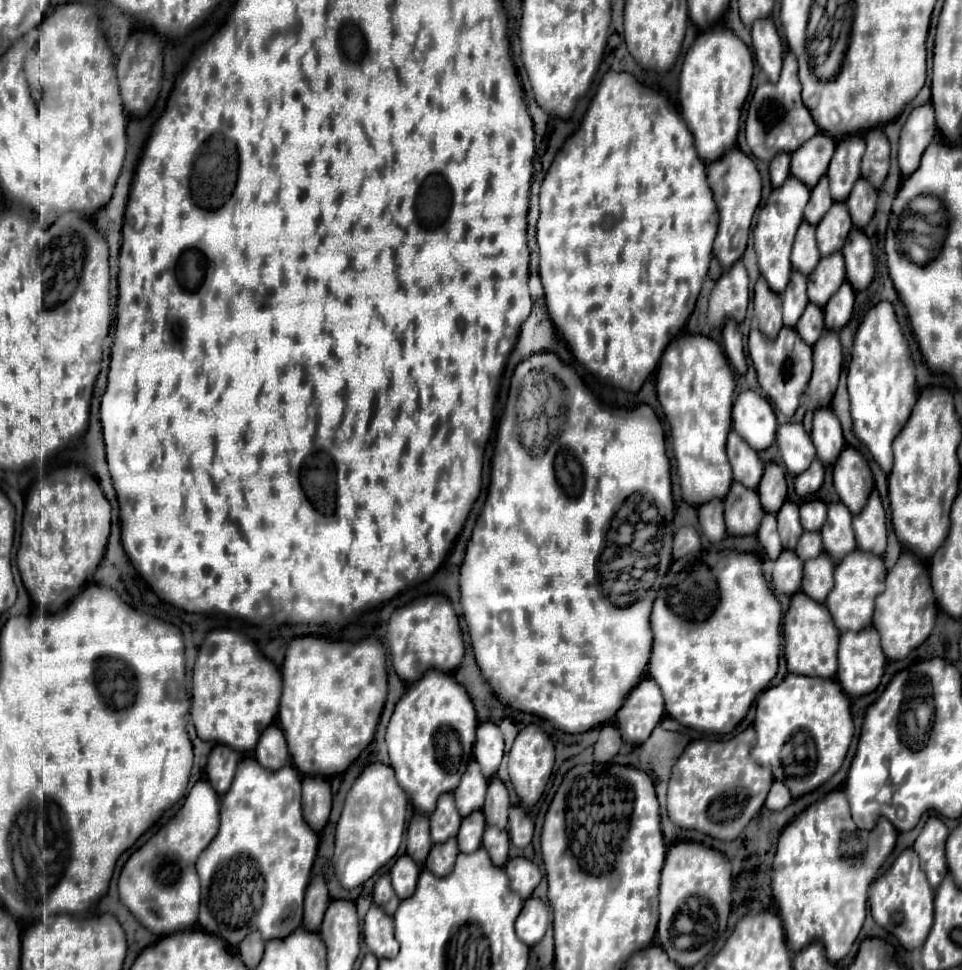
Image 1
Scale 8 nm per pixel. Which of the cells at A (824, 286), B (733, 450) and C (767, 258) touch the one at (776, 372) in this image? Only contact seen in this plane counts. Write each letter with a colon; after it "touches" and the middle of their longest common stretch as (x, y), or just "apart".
A: apart
B: apart
C: apart

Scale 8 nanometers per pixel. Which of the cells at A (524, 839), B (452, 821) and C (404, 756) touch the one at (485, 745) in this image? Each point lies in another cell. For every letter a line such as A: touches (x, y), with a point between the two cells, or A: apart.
A: apart
B: apart
C: touches (474, 741)

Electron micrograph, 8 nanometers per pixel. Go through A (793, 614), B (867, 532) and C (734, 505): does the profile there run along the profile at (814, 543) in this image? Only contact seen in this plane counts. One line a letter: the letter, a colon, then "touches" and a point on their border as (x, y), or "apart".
A: apart
B: apart
C: apart

